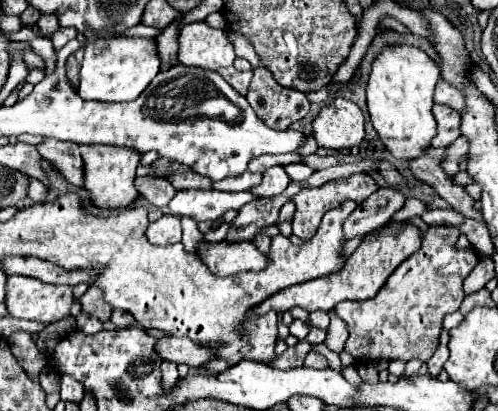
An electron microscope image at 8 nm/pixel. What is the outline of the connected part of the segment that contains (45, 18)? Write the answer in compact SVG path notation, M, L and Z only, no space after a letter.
M42 14L36 24L40 26L42 36L50 36L52 32L58 30L58 18L54 18L54 14Z

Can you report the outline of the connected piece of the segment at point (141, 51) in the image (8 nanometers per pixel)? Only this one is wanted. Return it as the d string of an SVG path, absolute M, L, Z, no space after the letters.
M116 36L110 40L88 42L84 48L84 62L80 70L78 96L84 100L100 102L130 102L150 84L160 72L160 56L154 38L124 38Z

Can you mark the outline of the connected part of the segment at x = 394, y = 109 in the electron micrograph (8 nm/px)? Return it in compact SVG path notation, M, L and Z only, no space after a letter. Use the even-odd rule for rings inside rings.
M384 46L382 52L374 58L366 86L368 112L382 144L396 158L416 158L422 148L430 146L430 140L436 132L436 120L432 116L432 92L438 78L440 70L434 60L416 46Z

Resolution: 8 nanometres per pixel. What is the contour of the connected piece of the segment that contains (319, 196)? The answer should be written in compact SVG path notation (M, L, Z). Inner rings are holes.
M362 172L362 174L352 174L350 178L330 180L330 182L322 184L322 186L318 186L318 188L302 188L302 190L300 190L298 194L294 194L294 198L292 198L292 202L296 204L296 214L294 214L294 220L292 220L294 234L300 236L300 238L310 240L310 238L314 236L314 232L318 230L322 216L324 216L328 210L340 206L344 200L354 200L356 204L360 204L360 202L364 202L364 200L366 200L372 192L376 192L376 190L378 190L378 184L376 184L374 178L372 178L370 174L366 174L366 172Z

